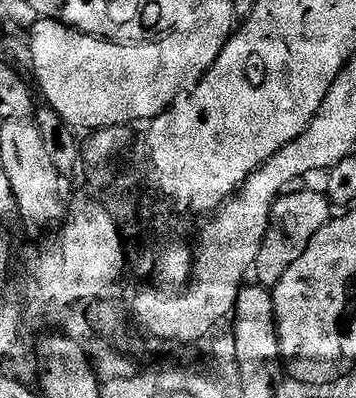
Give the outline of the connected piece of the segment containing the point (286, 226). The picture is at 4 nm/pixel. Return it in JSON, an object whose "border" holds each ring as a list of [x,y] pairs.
{"border":[[[288,191],[276,200],[271,211],[271,221],[267,227],[265,238],[261,242],[261,250],[255,259],[253,276],[256,276],[262,287],[271,290],[277,282],[281,282],[281,274],[305,254],[305,246],[333,218],[331,201],[322,191],[319,192],[295,192]]]}

